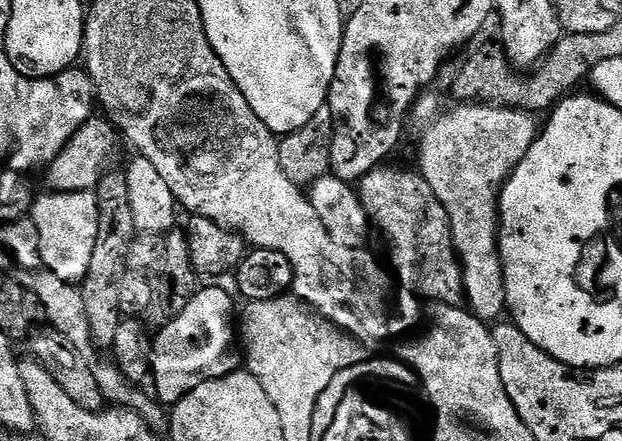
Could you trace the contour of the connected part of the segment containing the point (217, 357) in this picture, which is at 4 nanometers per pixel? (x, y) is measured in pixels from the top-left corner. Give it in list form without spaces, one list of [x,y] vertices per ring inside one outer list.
[[[203,286],[196,297],[183,311],[177,312],[173,316],[174,320],[163,329],[157,332],[154,341],[154,370],[152,372],[152,384],[158,392],[156,398],[163,405],[173,405],[179,403],[184,396],[196,385],[200,385],[209,379],[219,379],[222,375],[230,375],[239,370],[240,355],[230,351],[234,339],[236,343],[236,331],[230,328],[230,314],[234,311],[234,303],[230,300],[230,295],[222,287]]]

